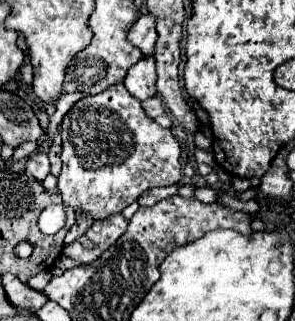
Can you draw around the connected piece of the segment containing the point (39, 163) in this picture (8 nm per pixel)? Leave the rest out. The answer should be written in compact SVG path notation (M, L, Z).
M33 153L27 159L27 173L33 175L37 181L43 181L49 175L49 157L47 157L47 153Z

